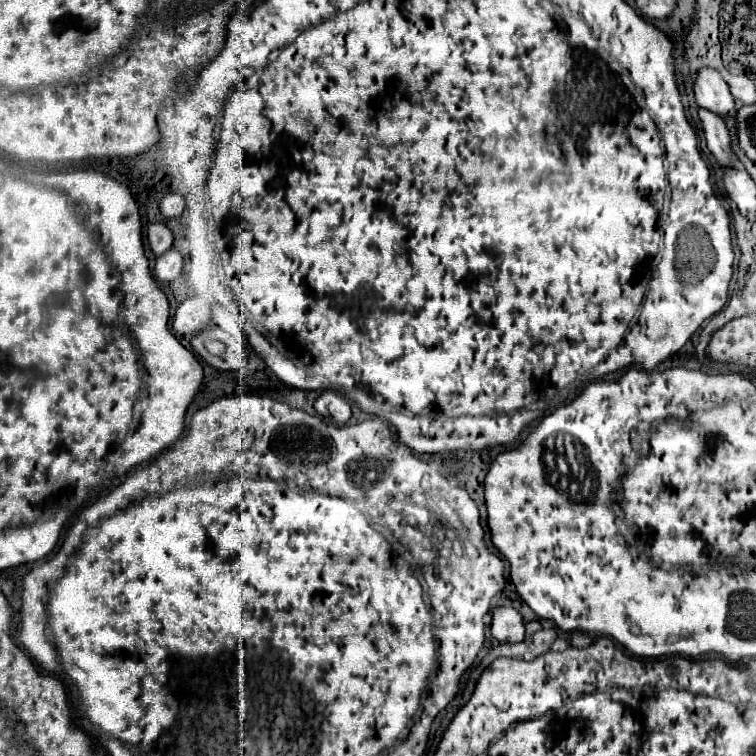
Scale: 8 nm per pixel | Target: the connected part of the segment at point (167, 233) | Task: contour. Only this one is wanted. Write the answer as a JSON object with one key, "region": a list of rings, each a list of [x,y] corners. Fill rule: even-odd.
{"region":[[[151,224],[147,230],[147,240],[155,256],[161,256],[173,246],[173,234],[165,224]]]}

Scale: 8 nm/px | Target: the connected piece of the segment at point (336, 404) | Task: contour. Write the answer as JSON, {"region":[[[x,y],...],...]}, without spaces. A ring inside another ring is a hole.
{"region":[[[323,392],[315,400],[315,412],[335,424],[345,424],[351,418],[349,402],[341,394],[335,394],[335,392]]]}

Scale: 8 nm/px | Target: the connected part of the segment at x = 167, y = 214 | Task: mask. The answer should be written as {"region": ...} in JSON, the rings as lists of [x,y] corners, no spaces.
{"region":[[[167,194],[167,196],[163,196],[159,210],[161,210],[163,218],[177,218],[185,210],[185,200],[181,194]]]}

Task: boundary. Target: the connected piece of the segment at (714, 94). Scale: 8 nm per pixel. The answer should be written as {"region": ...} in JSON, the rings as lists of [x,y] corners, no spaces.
{"region":[[[705,66],[703,70],[699,70],[693,82],[693,92],[701,108],[717,114],[727,114],[733,110],[733,96],[729,92],[729,86],[715,68]]]}

